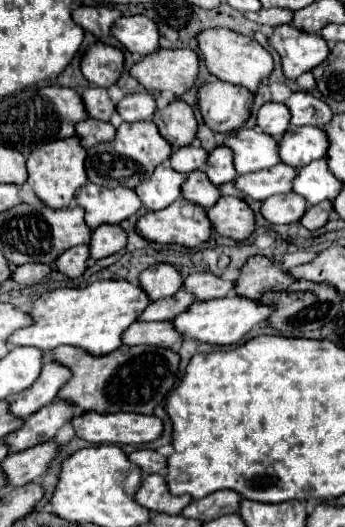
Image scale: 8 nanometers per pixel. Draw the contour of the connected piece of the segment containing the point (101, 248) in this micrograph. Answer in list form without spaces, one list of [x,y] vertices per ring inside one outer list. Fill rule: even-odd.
[[[104,224],[92,230],[92,238],[88,242],[90,248],[90,258],[100,260],[104,256],[110,256],[126,246],[126,234],[122,226],[118,224]]]

